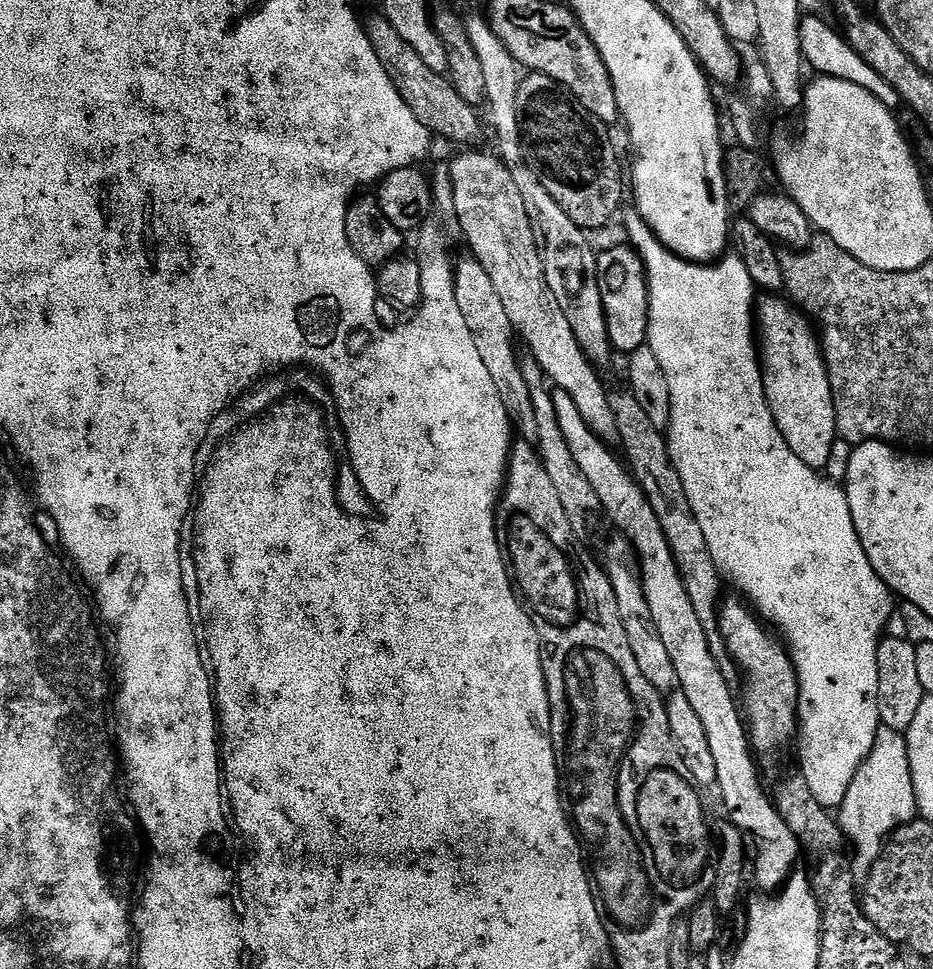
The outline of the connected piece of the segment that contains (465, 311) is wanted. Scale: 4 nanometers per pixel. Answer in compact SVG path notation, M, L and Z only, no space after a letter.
M471 258L457 259L454 264L454 298L458 298L458 306L462 310L462 319L474 337L474 343L486 370L490 370L490 378L494 378L494 387L498 389L498 398L502 398L502 406L506 406L506 414L512 419L512 427L523 439L532 442L538 434L538 421L534 419L534 404L530 402L530 390L526 386L526 378L522 378L520 369L521 353L516 353L516 344L512 341L514 331L506 309L502 307L502 297L497 293L494 282L490 282L490 274L482 270L482 266Z

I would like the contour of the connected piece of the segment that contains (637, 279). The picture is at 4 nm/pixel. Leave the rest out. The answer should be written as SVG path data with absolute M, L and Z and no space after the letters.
M631 246L608 248L597 255L598 290L602 290L602 306L606 310L606 326L610 342L617 353L631 354L645 347L647 341L648 301L647 272L643 259Z

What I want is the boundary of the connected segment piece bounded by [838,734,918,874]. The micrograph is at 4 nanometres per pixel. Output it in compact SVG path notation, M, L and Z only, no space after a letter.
M876 735L870 754L862 762L862 766L846 796L838 809L839 826L850 843L850 868L855 874L866 874L873 868L874 862L883 852L887 839L897 828L917 819L917 806L914 794L914 782L896 776L893 780L884 780L884 772L892 772L896 768L896 760L892 756L884 756L884 736Z

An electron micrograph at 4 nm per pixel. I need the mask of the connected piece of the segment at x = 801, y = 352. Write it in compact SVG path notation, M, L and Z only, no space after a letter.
M768 294L759 301L754 312L754 320L758 325L758 359L764 373L764 393L768 399L770 410L774 414L774 422L786 438L786 446L806 462L806 466L822 470L830 458L830 450L834 450L834 442L838 438L836 431L836 411L834 398L830 390L828 367L824 361L822 340L814 327L813 321L799 307L793 306L787 299L779 300L776 294Z

